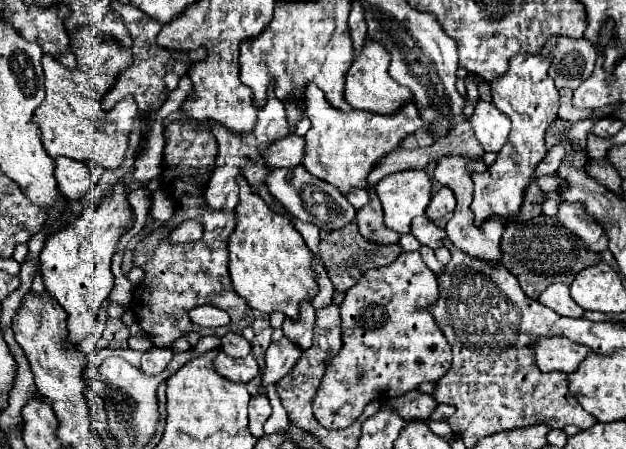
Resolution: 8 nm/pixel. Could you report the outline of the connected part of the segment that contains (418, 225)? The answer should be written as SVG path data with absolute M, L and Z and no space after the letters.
M418 216L414 218L412 222L412 230L410 234L420 242L420 244L426 244L430 248L440 248L442 246L442 240L448 236L444 228L438 228L434 222L430 222L426 216Z

